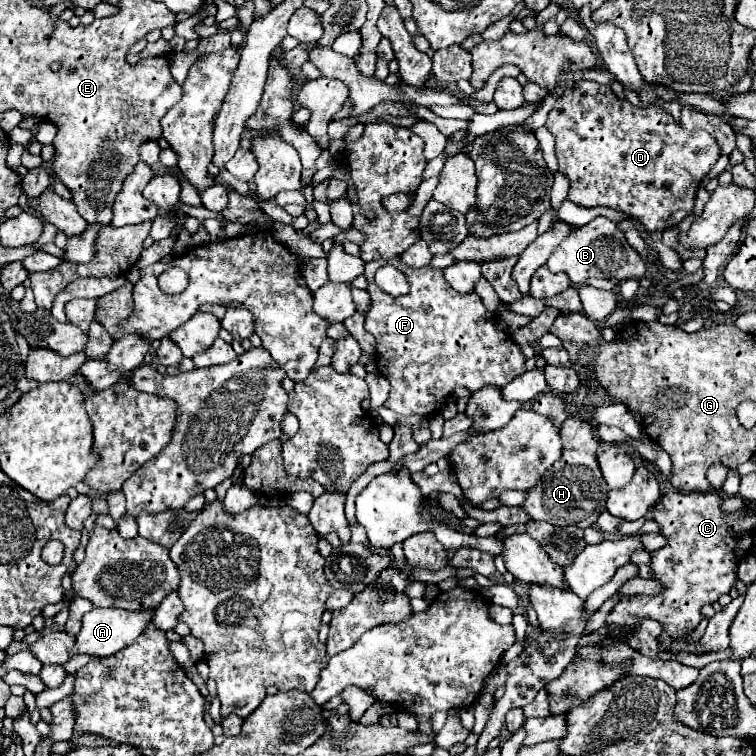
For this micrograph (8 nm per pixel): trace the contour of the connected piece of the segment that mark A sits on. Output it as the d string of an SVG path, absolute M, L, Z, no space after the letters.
M116 607L108 609L92 609L82 617L82 629L76 635L76 643L72 647L74 655L86 653L86 655L98 655L98 657L108 657L124 649L124 645L130 645L146 627L148 621L152 621L154 611L124 611Z

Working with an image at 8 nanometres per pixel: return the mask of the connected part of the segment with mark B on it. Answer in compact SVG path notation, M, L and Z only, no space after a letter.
M596 217L580 229L574 229L548 257L548 269L552 273L566 273L574 285L584 283L590 277L610 279L640 279L646 275L646 263L638 257L638 253L628 245L624 233L606 217Z

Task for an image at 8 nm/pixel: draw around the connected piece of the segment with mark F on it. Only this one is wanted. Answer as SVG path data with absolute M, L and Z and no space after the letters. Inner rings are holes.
M394 257L394 259L378 259L372 263L366 263L364 275L368 279L368 293L372 297L372 307L366 313L364 329L372 333L376 339L378 373L390 381L390 393L384 407L396 411L398 415L414 415L414 413L432 415L436 413L436 409L444 405L444 401L450 397L450 393L456 387L466 387L470 393L476 393L478 389L484 389L488 385L502 387L526 371L526 365L524 365L526 357L520 353L518 345L512 341L510 335L496 329L494 325L496 317L494 313L486 311L478 293L464 295L454 291L444 279L442 269L432 269L432 267L414 269L404 265L398 257ZM382 265L394 265L406 275L410 285L408 295L400 299L384 297L384 291L380 291L380 287L374 283L374 273Z

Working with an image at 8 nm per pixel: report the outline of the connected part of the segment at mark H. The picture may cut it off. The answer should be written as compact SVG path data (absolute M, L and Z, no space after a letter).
M568 417L560 427L562 439L562 457L544 473L540 485L526 491L526 499L522 507L536 519L554 525L576 525L586 529L596 523L598 515L606 511L606 497L608 489L602 479L597 455L600 441L594 435L594 429L588 421L578 417Z

